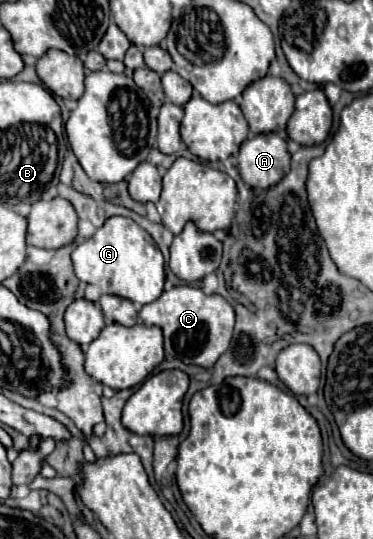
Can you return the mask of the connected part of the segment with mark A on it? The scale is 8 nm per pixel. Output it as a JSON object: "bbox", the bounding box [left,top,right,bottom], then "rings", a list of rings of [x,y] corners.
{"bbox":[239,134,291,188],"rings":[[[257,134],[241,144],[239,174],[251,188],[271,188],[291,170],[287,142],[275,134]]]}

